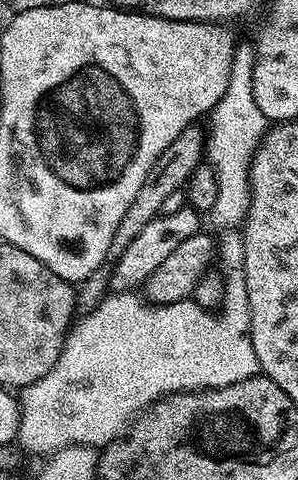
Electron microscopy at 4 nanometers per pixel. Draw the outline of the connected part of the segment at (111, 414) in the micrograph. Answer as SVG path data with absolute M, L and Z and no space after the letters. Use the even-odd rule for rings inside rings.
M226 229L221 235L216 243L216 251L220 263L221 259L223 263L226 295L216 313L211 313L190 299L157 304L147 301L138 293L110 293L101 303L85 312L86 327L78 322L70 327L56 365L52 365L52 369L48 369L40 381L21 388L17 396L19 427L16 439L27 452L35 451L41 457L46 457L62 447L101 449L113 443L129 428L132 415L126 411L141 413L159 399L176 395L179 391L227 387L259 374L258 358L252 349L250 336L250 306L244 273L242 233L238 229ZM102 383L114 383L110 387L114 403L110 399L102 399Z

